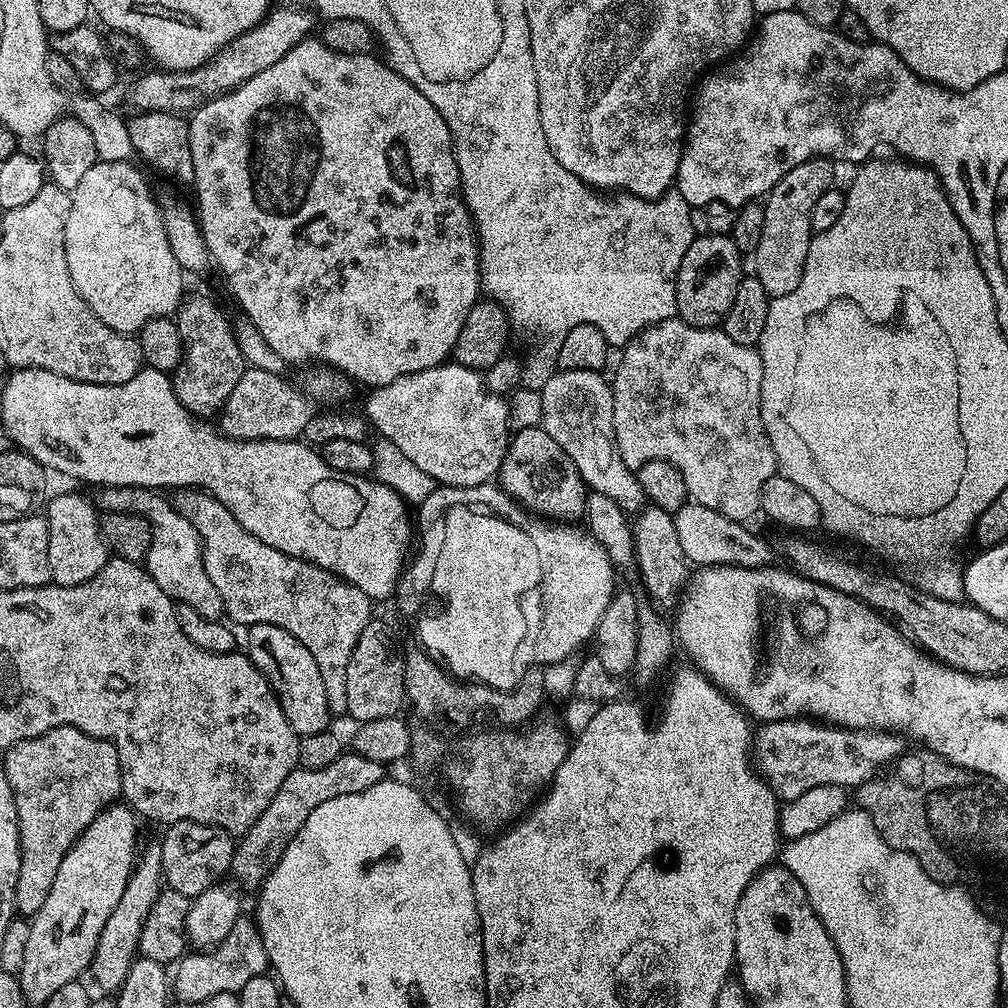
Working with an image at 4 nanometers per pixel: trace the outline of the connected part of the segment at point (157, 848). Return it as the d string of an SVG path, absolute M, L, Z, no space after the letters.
M159 842L143 845L138 859L126 882L126 890L122 890L122 898L118 898L118 906L114 906L114 914L106 918L106 926L102 926L102 934L96 943L94 958L90 969L90 977L101 988L104 994L119 993L126 982L126 974L130 966L138 959L142 930L146 926L146 918L156 905L156 899L162 891L162 846Z

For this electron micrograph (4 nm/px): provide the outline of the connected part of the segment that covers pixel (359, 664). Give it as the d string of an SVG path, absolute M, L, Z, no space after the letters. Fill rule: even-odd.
M369 620L366 630L362 630L362 634L358 638L358 642L354 646L354 654L350 654L350 666L346 666L346 706L348 707L347 715L353 716L356 722L365 724L366 722L374 722L374 718L390 718L391 716L400 716L402 710L400 707L405 707L406 697L404 695L404 662L401 653L396 653L396 648L392 645L392 640L388 637L385 621L383 620Z

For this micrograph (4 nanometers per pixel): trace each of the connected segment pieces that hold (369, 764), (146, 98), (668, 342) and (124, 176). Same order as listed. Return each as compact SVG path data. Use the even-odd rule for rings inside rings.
M355 750L341 751L330 766L322 766L322 770L310 770L297 767L282 782L278 794L274 794L274 802L266 806L262 818L250 826L250 830L239 837L236 852L232 856L231 875L236 875L237 885L245 884L252 890L259 889L265 878L274 870L274 866L282 858L286 846L302 830L302 822L310 818L310 813L322 802L330 802L330 798L342 798L342 794L358 794L362 790L370 790L370 786L378 786L378 782L386 779L385 765L374 762L370 758L362 758Z
M273 7L265 16L264 21L234 38L214 58L210 58L202 66L198 66L189 72L165 72L163 70L152 70L141 80L136 80L132 84L132 93L128 100L133 104L136 112L174 112L177 114L188 114L193 111L195 102L203 102L213 96L222 96L225 92L244 84L254 74L262 74L262 70L274 66L278 58L298 42L309 39L313 35L312 27L315 26L317 17L313 15L307 7L301 8L279 8Z
M679 318L666 322L658 322L646 330L642 330L629 344L623 345L620 365L616 368L616 377L611 377L613 392L613 422L616 438L616 452L622 462L631 470L640 468L646 462L661 460L670 462L670 466L678 466L682 478L686 478L686 490L695 503L720 511L722 515L733 518L757 515L760 512L762 486L766 486L766 478L777 475L776 455L770 446L770 438L764 429L760 417L760 391L762 390L762 358L756 348L738 346L738 342L725 334L720 328L699 328L690 326Z
M97 159L96 164L90 166L90 170L86 170L82 182L78 182L78 186L71 189L72 205L70 214L66 218L66 266L70 266L70 278L78 290L78 294L84 299L86 306L90 306L90 310L94 310L94 314L98 314L98 318L102 318L102 322L106 322L106 326L129 334L139 333L140 328L146 326L146 322L150 322L154 318L175 317L177 310L180 309L180 302L186 295L186 289L184 289L186 273L178 262L178 258L174 258L174 250L170 250L170 238L166 234L166 226L160 217L160 205L157 197L155 195L152 197L152 192L148 189L143 174L134 165L135 163L127 160L106 162Z

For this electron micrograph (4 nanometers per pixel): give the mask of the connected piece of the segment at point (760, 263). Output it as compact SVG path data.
M813 158L794 166L783 176L779 182L772 187L763 201L764 205L764 225L762 226L762 242L758 242L758 250L754 254L756 268L754 274L762 282L762 286L768 291L769 297L790 294L798 282L802 282L802 270L806 266L806 254L810 250L810 242L813 238L812 223L810 222L810 210L814 210L814 202L826 194L826 190L833 187L836 176L833 161L827 158Z

